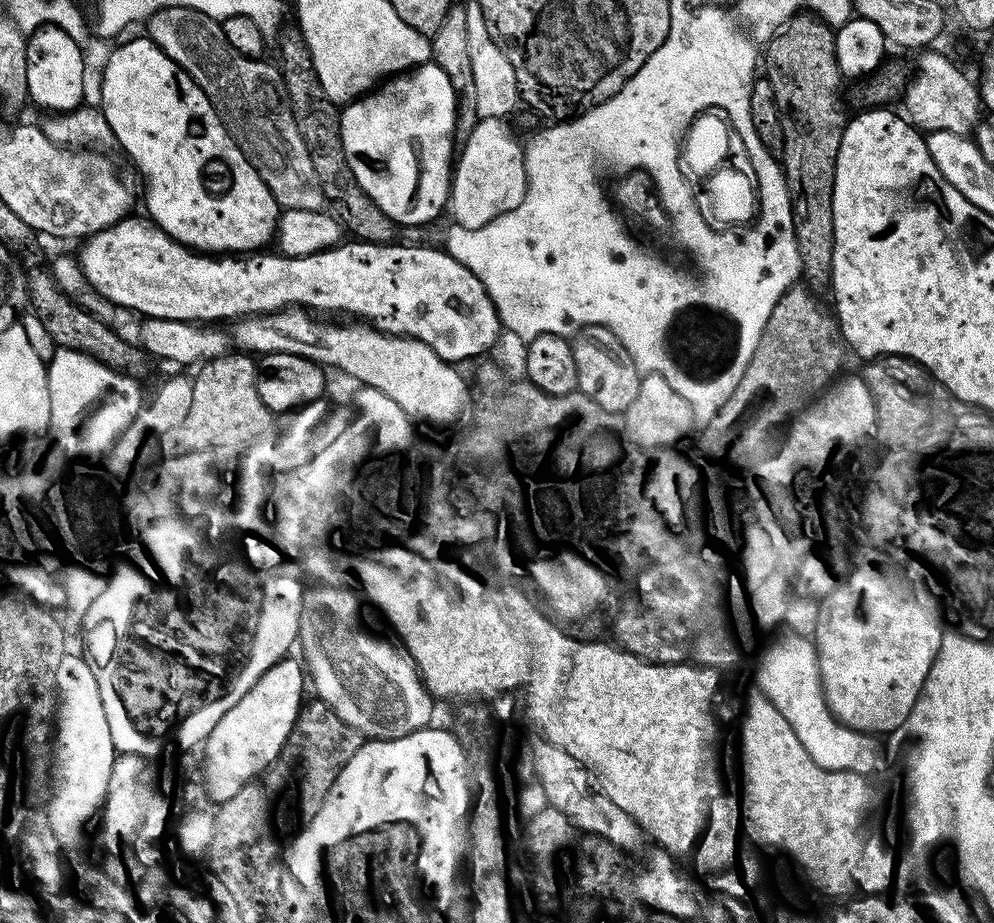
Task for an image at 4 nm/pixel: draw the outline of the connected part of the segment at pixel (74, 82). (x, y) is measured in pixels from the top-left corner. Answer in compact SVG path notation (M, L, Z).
M42 25L26 40L26 92L42 108L52 112L69 112L81 105L84 92L84 62L81 45L54 25Z

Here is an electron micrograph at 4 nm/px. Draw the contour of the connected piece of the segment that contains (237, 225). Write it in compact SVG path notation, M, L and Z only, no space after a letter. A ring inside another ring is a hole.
M151 38L144 40L128 40L121 48L116 48L108 56L108 61L104 64L104 73L100 76L100 104L98 111L104 118L107 131L112 131L112 136L118 143L124 147L124 152L130 159L136 163L136 168L140 171L140 176L144 179L144 204L148 207L147 215L153 224L156 224L172 237L179 244L187 244L193 250L199 250L204 254L248 254L253 250L260 250L268 239L273 239L274 233L278 228L278 201L265 177L258 171L257 165L244 155L239 147L236 148L233 137L229 129L222 123L221 117L216 116L210 109L204 105L204 96L200 93L200 88L194 81L188 80L184 88L180 85L181 77L178 75L178 69L173 64L172 59L158 47Z

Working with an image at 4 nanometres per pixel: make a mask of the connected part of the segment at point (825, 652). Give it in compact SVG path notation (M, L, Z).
M860 568L853 571L848 579L845 579L843 583L841 583L840 587L836 589L831 596L827 597L826 603L823 605L822 611L820 613L820 625L818 626L818 630L816 631L816 635L814 637L814 643L816 646L816 663L820 665L820 685L824 687L824 701L828 703L828 708L831 710L833 716L836 717L840 723L847 726L847 728L852 728L855 732L862 732L865 734L876 734L872 732L896 732L905 727L907 725L908 719L910 718L910 710L914 710L914 702L918 702L918 698L920 697L920 691L922 690L922 686L926 682L926 678L930 674L930 670L934 666L934 662L936 661L937 654L940 653L940 643L942 642L942 638L944 637L946 631L946 625L944 625L944 620L940 617L940 600L935 596L934 593L931 592L930 589L927 588L926 585L923 584L920 580L911 580L908 576L891 576L888 572L879 572L876 568Z

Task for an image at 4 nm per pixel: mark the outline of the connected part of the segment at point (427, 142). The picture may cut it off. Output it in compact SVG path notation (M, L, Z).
M431 62L419 64L395 78L389 78L379 85L375 90L343 105L341 116L338 116L338 127L340 129L340 145L344 151L344 160L348 164L348 171L352 173L353 180L356 181L364 193L372 199L377 208L380 208L390 217L393 224L403 226L403 224L428 224L431 220L436 220L445 211L448 202L448 189L450 187L450 173L454 167L454 148L452 152L452 131L456 128L456 96L457 89L446 74L436 64Z

